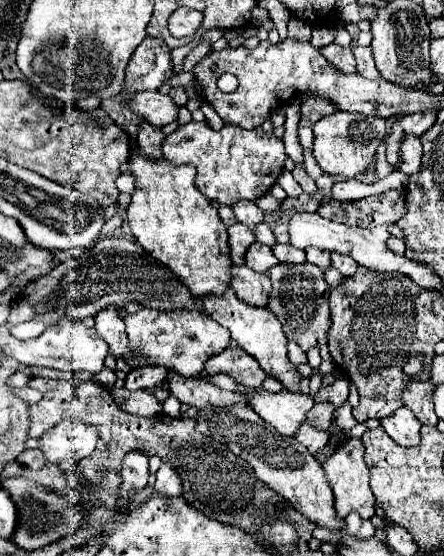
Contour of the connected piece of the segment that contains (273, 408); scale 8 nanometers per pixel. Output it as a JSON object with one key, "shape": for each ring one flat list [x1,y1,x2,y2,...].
{"shape":[[315,374,310,381,310,394,298,394,298,392,266,392,266,390,254,390,254,394,246,394,248,402,252,404,254,412,274,426,282,436,294,436,298,428,306,422,306,414,312,410,315,402,312,402,312,394,316,393,322,384,322,377]]}

